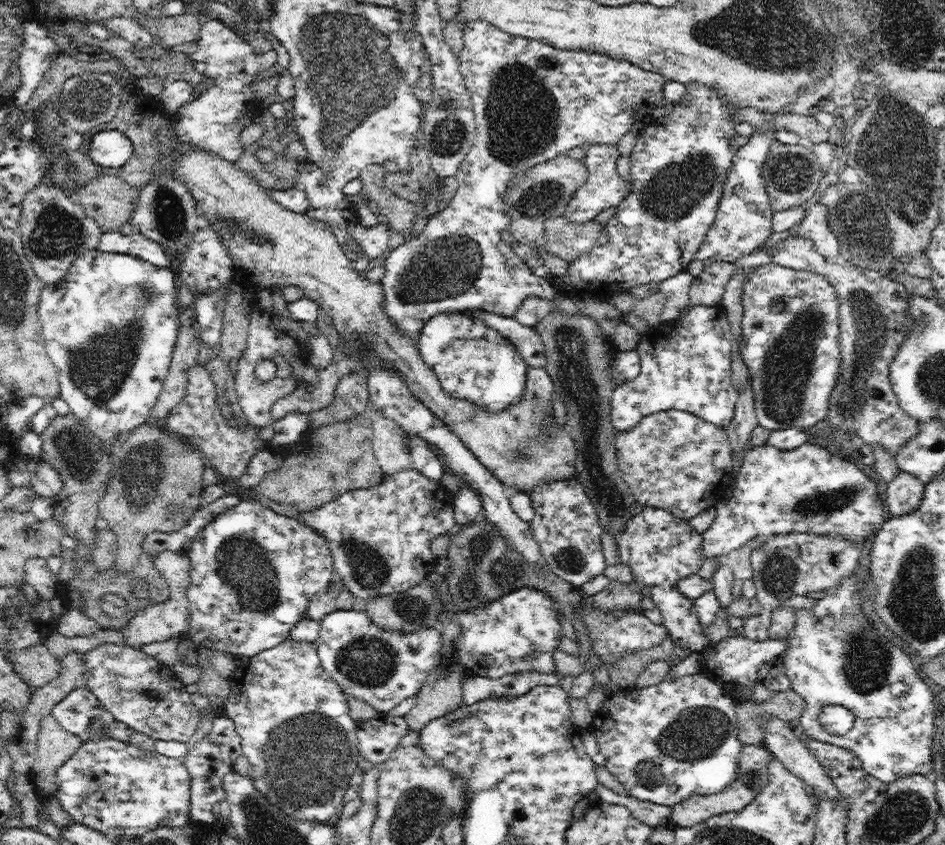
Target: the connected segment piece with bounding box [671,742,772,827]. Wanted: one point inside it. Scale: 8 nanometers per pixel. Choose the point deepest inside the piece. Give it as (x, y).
(753, 776)

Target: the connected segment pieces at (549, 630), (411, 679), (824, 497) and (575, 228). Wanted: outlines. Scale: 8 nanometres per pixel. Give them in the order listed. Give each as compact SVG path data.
M524 587L516 592L509 592L482 608L461 611L457 616L461 635L452 644L454 655L474 675L485 676L486 678L502 678L506 674L516 674L516 672L522 672L522 670L552 674L556 672L552 654L554 654L554 650L556 650L559 640L563 636L560 627L560 616L562 614L559 612L558 617L556 605L556 602L548 597L544 591Z
M338 610L321 620L318 654L320 662L342 692L360 699L381 714L400 701L417 696L428 673L442 662L443 638L436 628L412 632L384 630L376 626L366 611Z
M806 442L790 450L780 450L771 444L754 446L743 456L731 495L715 504L716 518L712 526L701 533L703 558L710 560L714 556L726 555L753 538L767 538L792 532L829 537L838 535L846 541L852 541L854 545L866 546L864 542L870 543L876 526L884 524L883 504L878 497L876 483L858 465L840 455L830 453L820 445Z
M550 216L543 221L544 249L570 263L596 246L602 228L595 220L572 224L563 216Z

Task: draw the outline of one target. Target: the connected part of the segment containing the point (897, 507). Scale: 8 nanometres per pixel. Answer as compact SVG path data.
M900 470L898 476L887 484L887 498L884 503L888 506L891 516L916 512L922 502L925 486L915 476Z

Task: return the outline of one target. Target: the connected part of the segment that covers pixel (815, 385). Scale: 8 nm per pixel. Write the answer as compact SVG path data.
M775 263L760 264L744 280L742 305L744 318L740 354L748 366L758 425L771 432L822 425L828 416L829 396L840 374L843 360L839 348L840 299L836 290L821 274L811 270L794 270Z

